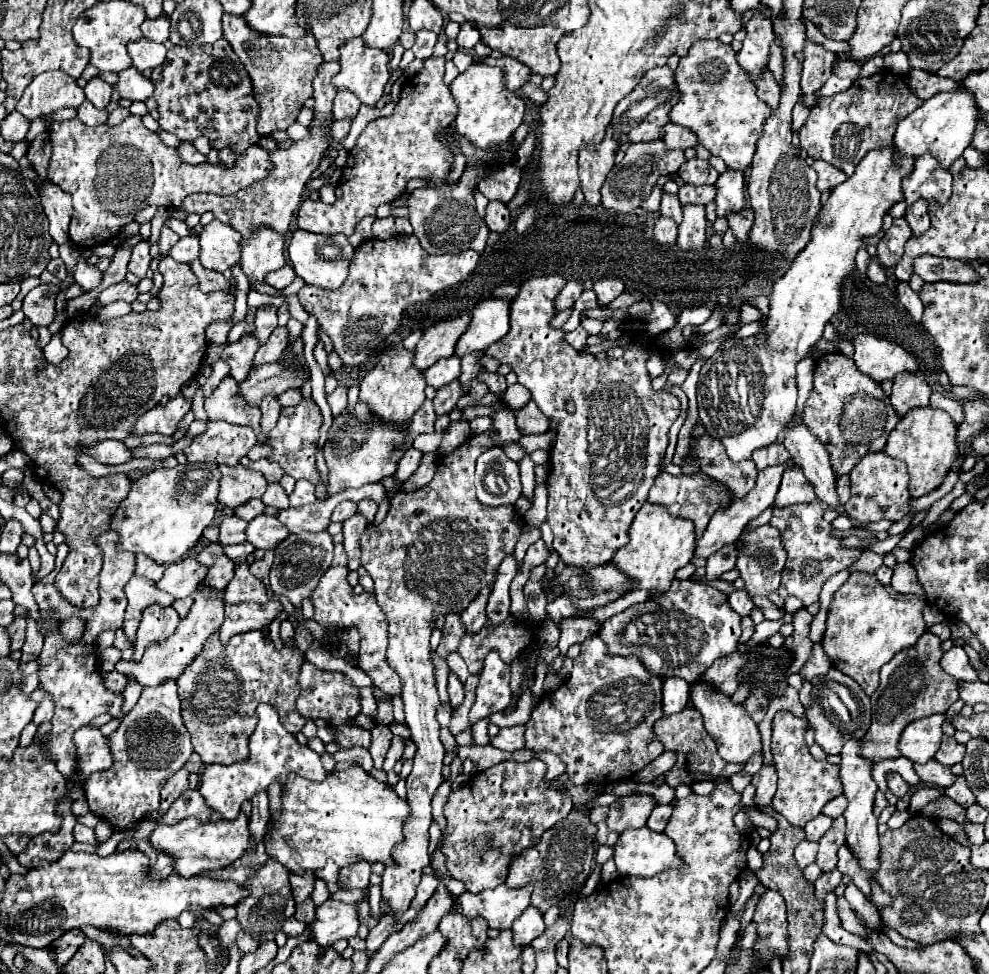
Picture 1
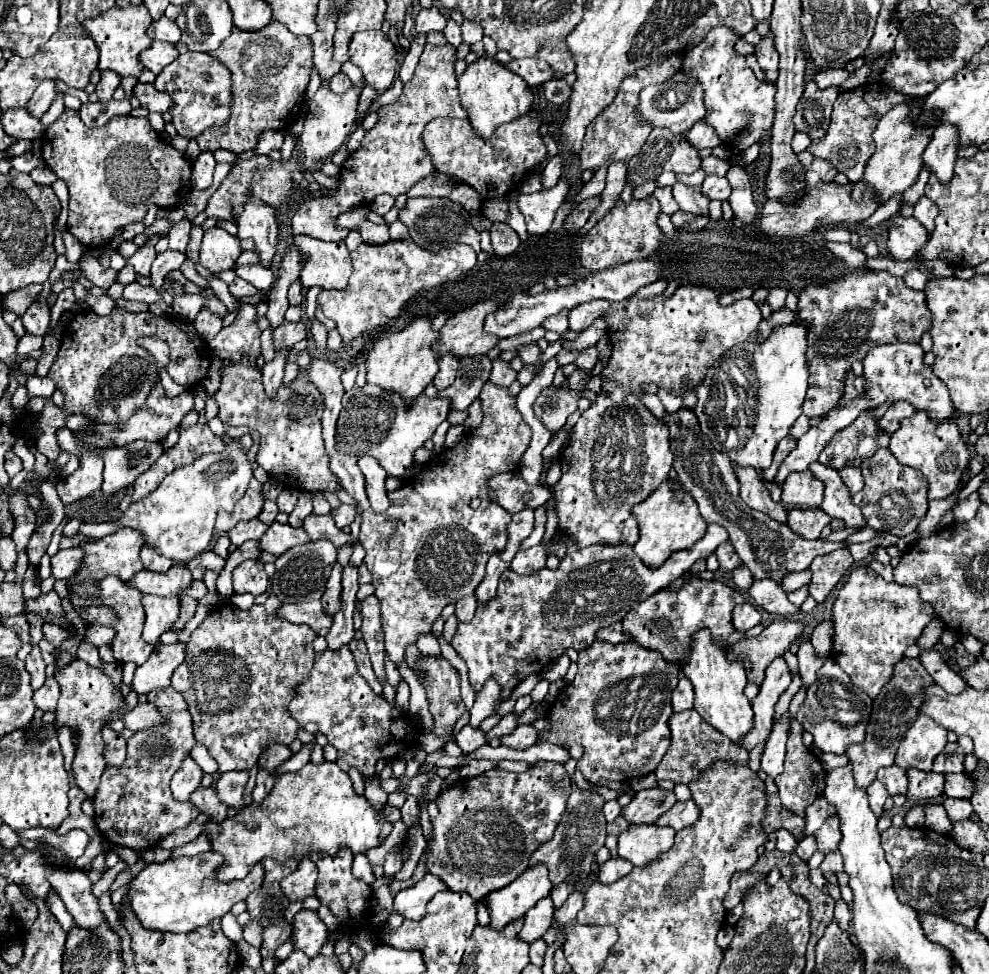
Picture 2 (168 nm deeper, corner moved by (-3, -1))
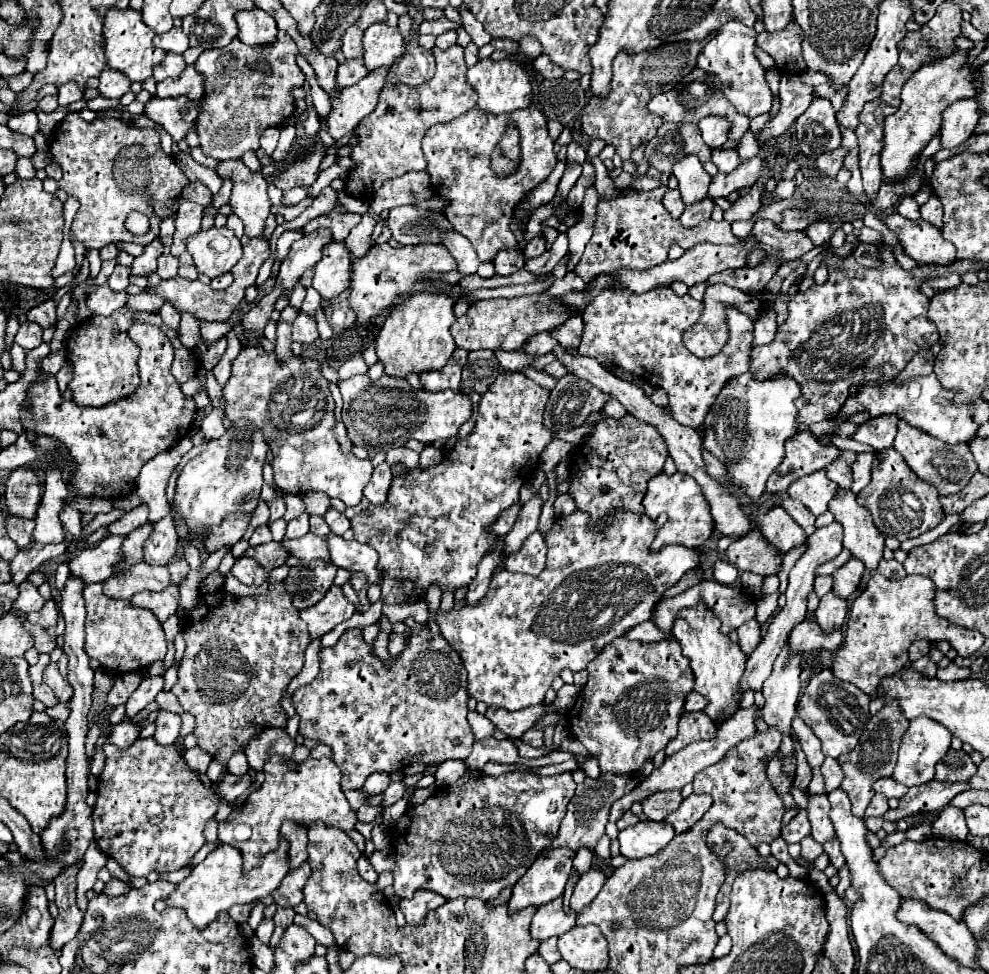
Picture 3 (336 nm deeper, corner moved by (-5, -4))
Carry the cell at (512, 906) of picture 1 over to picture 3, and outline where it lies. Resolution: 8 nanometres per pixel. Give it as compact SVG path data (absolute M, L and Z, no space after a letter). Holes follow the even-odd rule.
M565 847L553 849L547 857L539 855L521 881L513 887L513 895L507 903L509 915L523 907L541 907L563 895L573 857L575 853Z

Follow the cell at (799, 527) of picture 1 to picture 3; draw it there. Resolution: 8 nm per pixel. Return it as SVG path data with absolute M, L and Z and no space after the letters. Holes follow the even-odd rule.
M851 557L845 565L841 565L833 573L833 589L831 591L837 593L839 597L845 597L847 599L857 589L863 571L865 571L865 565L857 557Z

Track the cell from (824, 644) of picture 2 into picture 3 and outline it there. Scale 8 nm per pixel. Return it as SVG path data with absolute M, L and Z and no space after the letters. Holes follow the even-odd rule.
M827 593L821 597L821 603L815 611L815 621L823 629L823 633L833 633L837 629L843 629L847 617L847 601Z

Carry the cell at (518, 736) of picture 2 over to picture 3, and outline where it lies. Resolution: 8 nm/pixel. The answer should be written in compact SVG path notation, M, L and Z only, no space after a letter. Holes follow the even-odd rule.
M529 729L523 733L521 737L523 743L529 743L533 747L543 747L543 731L537 731L537 729Z

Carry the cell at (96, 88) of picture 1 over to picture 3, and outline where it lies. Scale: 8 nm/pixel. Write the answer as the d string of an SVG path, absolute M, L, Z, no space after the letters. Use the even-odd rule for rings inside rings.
M105 69L99 79L101 79L99 93L101 97L107 99L121 99L121 95L125 95L131 85L131 81L123 73L117 73L115 69Z

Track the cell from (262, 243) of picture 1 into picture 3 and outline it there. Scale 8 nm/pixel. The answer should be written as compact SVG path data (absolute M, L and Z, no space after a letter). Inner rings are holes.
M241 159L219 161L215 171L219 177L233 177L233 199L229 205L233 213L243 221L245 235L263 237L265 219L271 213L267 179L261 173L249 171Z

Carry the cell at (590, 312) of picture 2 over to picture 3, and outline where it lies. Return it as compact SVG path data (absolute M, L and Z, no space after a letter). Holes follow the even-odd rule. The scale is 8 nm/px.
M575 315L575 317L569 317L569 321L561 323L557 329L553 329L553 337L563 347L577 347L579 341L581 341L583 327L585 327L583 317L581 315Z

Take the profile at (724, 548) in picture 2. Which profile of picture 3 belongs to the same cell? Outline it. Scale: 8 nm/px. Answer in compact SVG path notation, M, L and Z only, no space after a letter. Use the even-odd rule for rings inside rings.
M759 529L733 541L725 551L725 559L739 571L751 571L763 577L777 573L781 567L781 557L777 557L777 553L765 545Z

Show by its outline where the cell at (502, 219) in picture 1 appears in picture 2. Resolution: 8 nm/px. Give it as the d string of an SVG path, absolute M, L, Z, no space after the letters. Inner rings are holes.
M503 222L493 224L493 228L491 228L491 244L493 244L495 256L499 256L499 258L513 256L519 250L519 238L517 238L515 230L511 230Z

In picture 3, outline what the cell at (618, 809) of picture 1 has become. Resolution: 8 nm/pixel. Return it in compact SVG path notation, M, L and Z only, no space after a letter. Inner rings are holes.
M657 791L651 793L645 801L641 801L641 805L647 819L663 821L669 813L673 813L681 805L681 801L683 801L681 791Z

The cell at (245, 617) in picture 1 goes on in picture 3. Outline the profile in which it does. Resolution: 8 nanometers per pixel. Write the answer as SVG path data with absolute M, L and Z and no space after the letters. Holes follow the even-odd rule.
M331 585L327 595L315 603L313 607L307 607L299 613L299 617L307 623L311 637L323 637L329 633L335 625L349 621L355 613L355 605L347 601L339 585Z

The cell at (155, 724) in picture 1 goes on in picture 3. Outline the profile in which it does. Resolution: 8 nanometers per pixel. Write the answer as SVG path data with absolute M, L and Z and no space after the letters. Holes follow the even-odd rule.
M161 691L155 697L155 701L159 703L160 709L181 715L183 729L177 745L163 747L163 745L157 745L153 737L149 737L149 739L137 739L135 745L131 745L127 751L119 751L119 749L113 749L109 743L105 743L107 763L103 773L99 775L97 803L93 807L97 845L101 847L103 853L113 857L127 873L137 877L147 877L151 871L177 871L185 867L187 861L205 845L203 827L219 807L215 791L203 787L203 783L193 777L193 773L187 769L183 761L181 743L189 733L193 733L195 717L181 709L177 697L171 691Z

